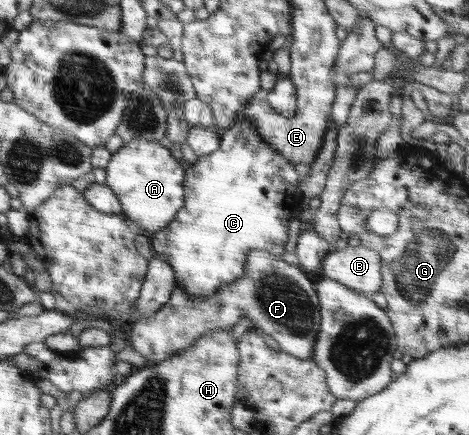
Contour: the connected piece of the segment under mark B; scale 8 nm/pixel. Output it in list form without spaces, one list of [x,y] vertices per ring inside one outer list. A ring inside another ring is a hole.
[[[348,245],[342,249],[334,249],[324,257],[320,277],[331,278],[351,290],[373,296],[379,291],[383,282],[382,263],[376,249],[365,245]]]

